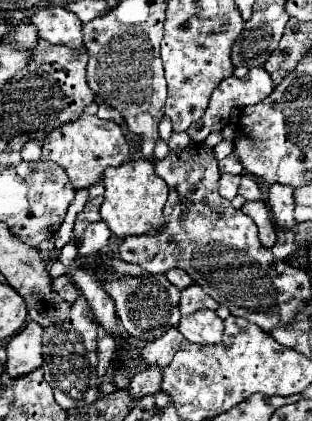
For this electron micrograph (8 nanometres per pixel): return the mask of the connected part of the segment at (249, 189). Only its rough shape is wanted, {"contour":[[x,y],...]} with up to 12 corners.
{"contour":[[242,174],[238,194],[246,200],[260,200],[258,184],[248,174]]}

